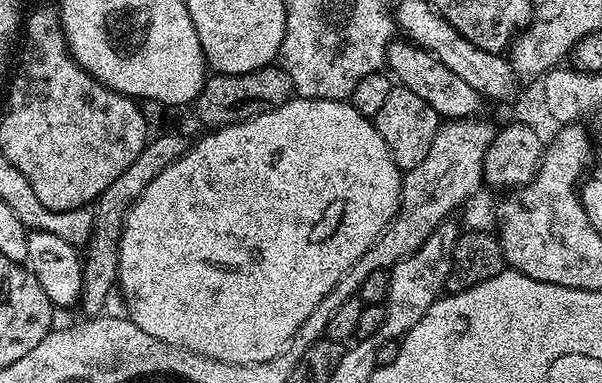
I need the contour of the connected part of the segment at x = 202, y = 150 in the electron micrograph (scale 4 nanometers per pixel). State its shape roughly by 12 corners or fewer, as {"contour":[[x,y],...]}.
{"contour":[[349,100],[207,132],[130,208],[166,345],[272,359],[398,214]]}

